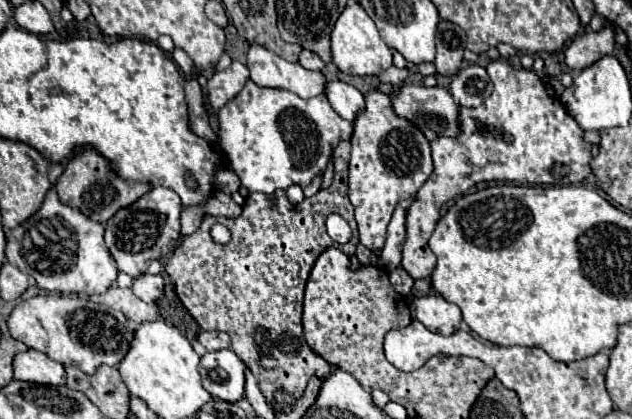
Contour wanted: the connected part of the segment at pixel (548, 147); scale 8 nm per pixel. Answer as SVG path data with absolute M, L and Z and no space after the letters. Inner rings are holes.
M490 61L486 67L494 83L492 95L482 107L460 109L462 133L456 139L440 137L432 141L434 171L408 209L408 233L400 265L412 279L426 279L436 267L428 239L440 219L440 207L476 183L506 179L520 185L568 185L582 183L590 175L590 143L584 143L584 131L564 111L564 105L546 93L542 79L534 71L514 69L504 61Z

